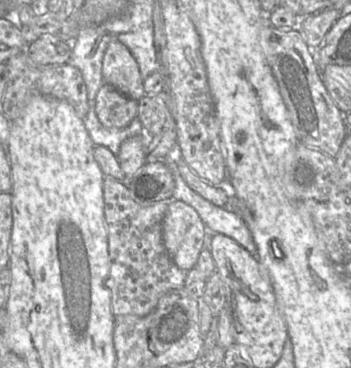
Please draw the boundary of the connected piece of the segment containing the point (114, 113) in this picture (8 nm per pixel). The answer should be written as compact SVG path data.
M104 84L96 97L96 114L106 128L125 128L138 117L139 102Z

